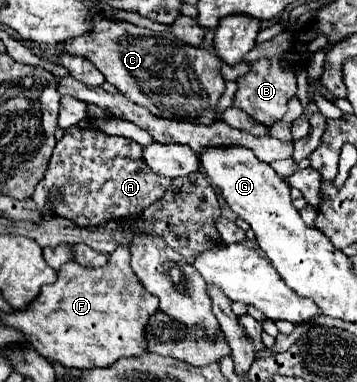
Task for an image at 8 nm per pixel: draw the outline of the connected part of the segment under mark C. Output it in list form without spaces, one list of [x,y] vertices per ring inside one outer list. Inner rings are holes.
[[[98,18],[98,26],[90,34],[62,42],[60,52],[88,58],[110,84],[154,116],[194,124],[216,120],[216,102],[226,84],[220,74],[222,60],[204,48],[180,42],[170,32],[152,32],[130,22]]]

